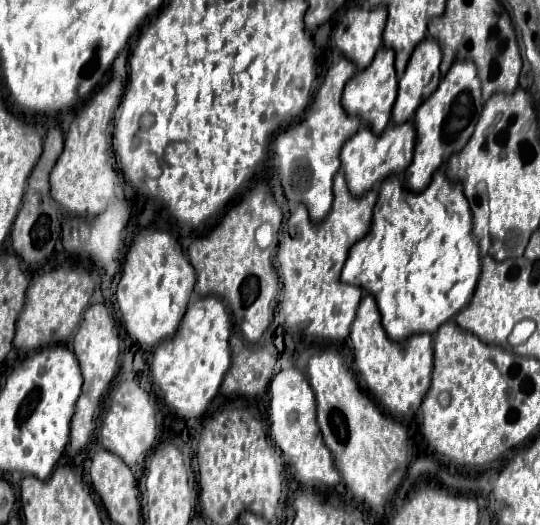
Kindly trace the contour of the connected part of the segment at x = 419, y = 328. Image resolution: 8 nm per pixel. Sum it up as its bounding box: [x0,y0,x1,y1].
[340,171,480,341]

